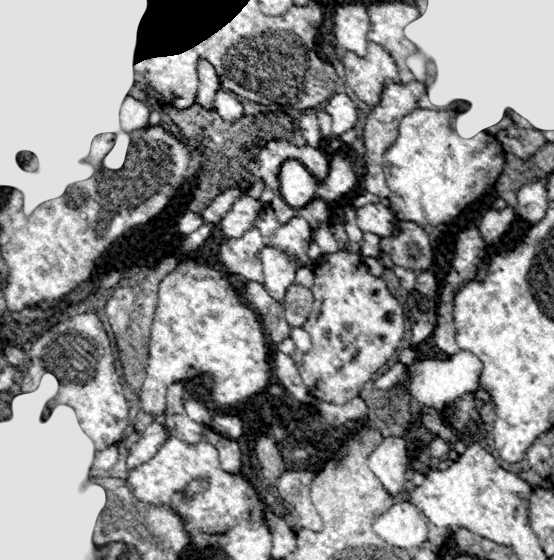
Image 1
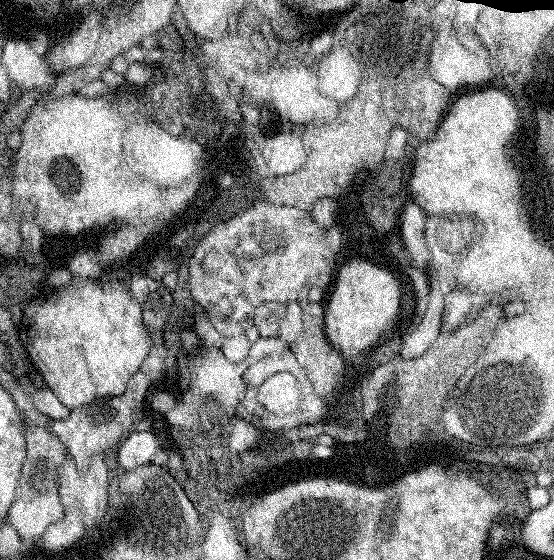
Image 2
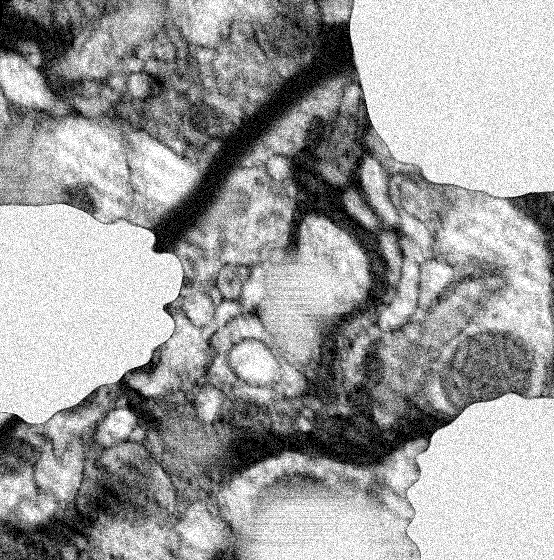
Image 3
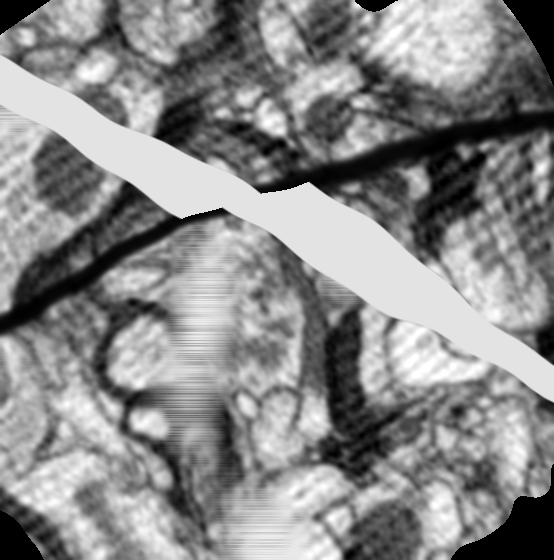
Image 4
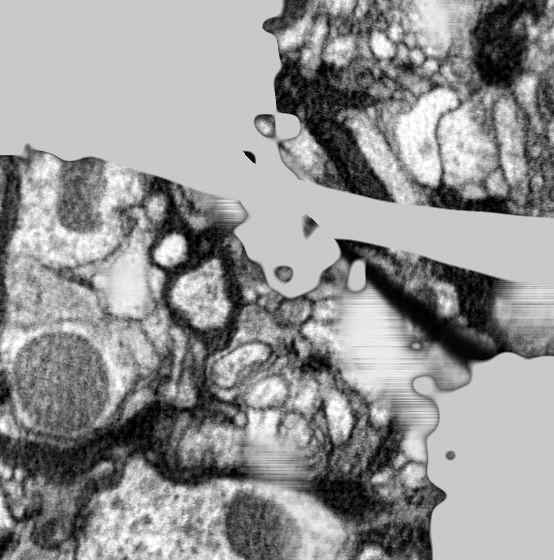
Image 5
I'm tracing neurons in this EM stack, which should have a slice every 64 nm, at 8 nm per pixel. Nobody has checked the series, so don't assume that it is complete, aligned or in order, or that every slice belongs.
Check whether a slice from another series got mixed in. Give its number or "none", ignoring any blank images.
none

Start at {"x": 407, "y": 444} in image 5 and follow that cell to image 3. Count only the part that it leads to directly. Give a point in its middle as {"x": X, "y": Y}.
{"x": 116, "y": 428}

